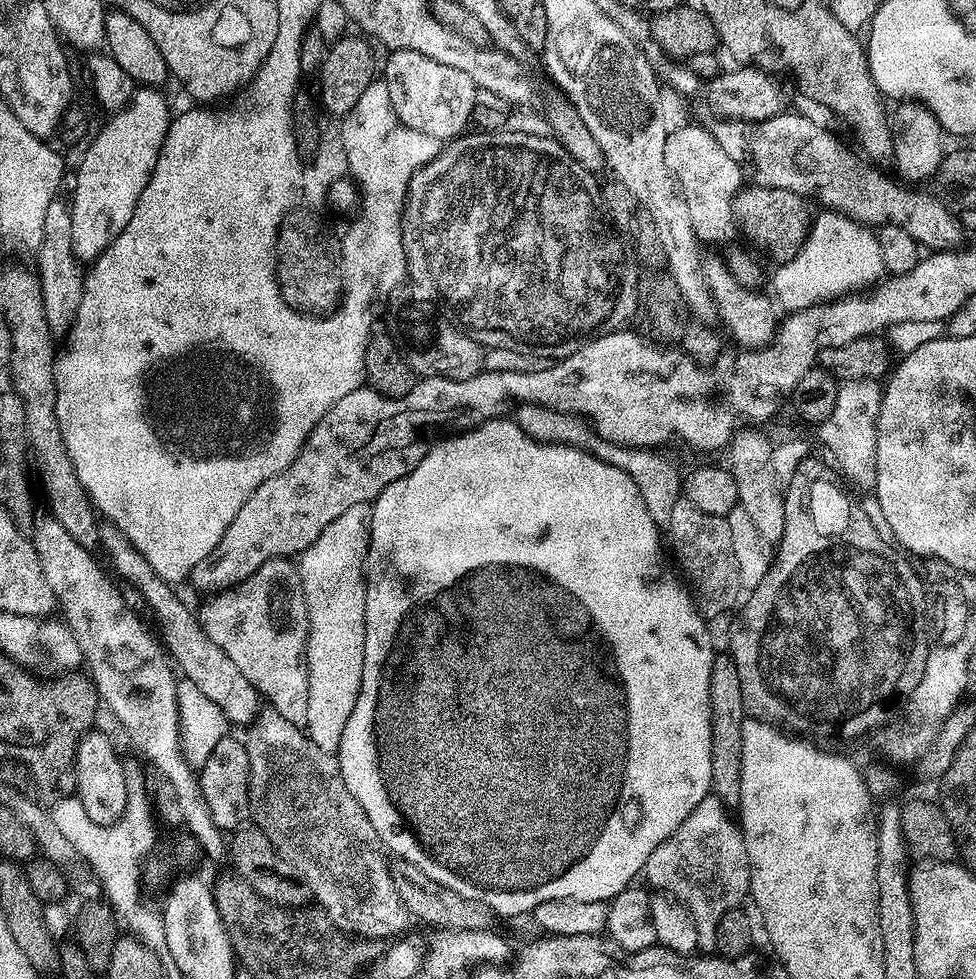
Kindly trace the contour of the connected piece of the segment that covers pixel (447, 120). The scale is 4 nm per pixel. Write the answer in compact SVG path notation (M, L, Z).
M392 50L387 55L382 81L386 90L390 90L392 109L394 114L398 114L401 124L442 142L455 140L469 127L468 119L478 108L478 89L467 74L442 66L442 62L434 62L434 58L426 58L426 54L414 50Z

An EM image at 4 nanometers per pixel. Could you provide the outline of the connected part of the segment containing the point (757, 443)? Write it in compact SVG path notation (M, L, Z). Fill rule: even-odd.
M746 430L733 439L730 445L732 464L730 471L738 486L739 507L750 514L758 534L765 545L779 545L786 526L786 510L784 509L785 485L778 478L772 465L773 445L768 444L760 430Z

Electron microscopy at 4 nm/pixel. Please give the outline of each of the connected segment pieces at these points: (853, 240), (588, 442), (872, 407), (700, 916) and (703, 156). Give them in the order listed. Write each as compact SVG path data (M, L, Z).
M831 210L820 213L824 217L824 220L818 220L820 224L811 221L816 232L808 229L807 235L812 240L804 239L808 248L802 245L794 259L775 269L772 294L785 311L808 309L812 305L837 299L861 289L858 288L860 286L873 285L885 273L879 237L867 225L856 220L848 224L848 216L840 220L840 213Z
M521 403L520 408L514 413L516 425L519 426L527 436L540 440L544 444L568 444L572 448L583 448L589 452L591 456L597 456L602 462L618 466L626 474L630 474L630 478L634 478L634 482L640 488L642 498L646 502L646 510L650 510L650 514L658 522L666 522L670 518L670 510L674 510L674 506L682 499L682 472L675 468L670 461L664 456L659 456L659 451L651 448L627 448L621 444L612 444L606 438L602 438L597 434L595 428L583 416L575 416L569 412L551 409L550 406L542 404Z
M875 380L843 381L838 387L834 414L830 414L828 420L818 425L820 440L832 451L831 459L835 467L849 481L852 479L856 484L872 486L876 482L876 451L878 450L876 423L880 414L881 395L881 385Z
M711 794L702 798L690 818L646 858L642 873L649 889L667 890L687 908L698 930L699 951L704 954L716 952L718 918L726 910L741 907L752 887L744 834L728 816L729 811L719 798Z
M688 124L685 128L673 127L672 132L666 138L666 166L671 170L672 176L676 179L676 185L687 197L690 206L690 222L694 222L694 230L701 241L707 245L724 244L727 240L737 239L738 231L732 216L733 196L739 192L746 180L746 173L726 150L716 141L707 127L695 128Z

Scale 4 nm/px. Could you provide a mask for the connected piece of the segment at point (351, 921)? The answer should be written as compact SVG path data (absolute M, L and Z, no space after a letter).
M270 707L260 712L247 731L250 734L248 746L255 808L251 818L260 820L257 826L266 829L264 836L270 838L276 853L308 885L314 900L316 898L321 904L323 915L337 928L360 938L399 937L407 929L404 927L410 924L408 911L402 898L398 898L398 890L394 890L389 857L377 847L376 831L370 826L370 818L366 818L366 810L362 810L358 798L346 790L346 782L340 776L339 759L333 753L318 750L318 746L314 746L297 725L286 722L282 714Z

